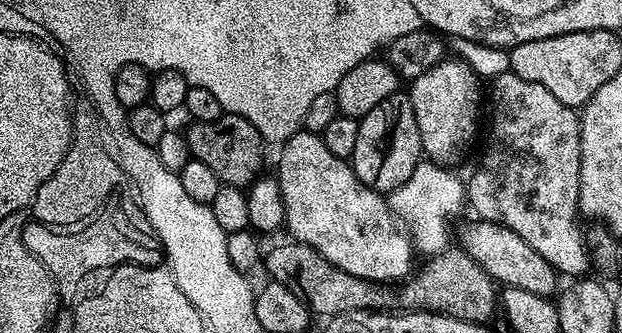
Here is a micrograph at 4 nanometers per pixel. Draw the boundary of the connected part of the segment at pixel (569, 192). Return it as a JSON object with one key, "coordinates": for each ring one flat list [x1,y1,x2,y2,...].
{"coordinates":[[510,71,497,75,491,82,491,130,487,133,487,150,465,185,465,201,476,209,478,216,495,225,504,225,521,235,537,255,548,261,556,274,568,273,575,279,588,272,584,226,579,226,579,188,581,187,580,114,541,83,529,83]]}

